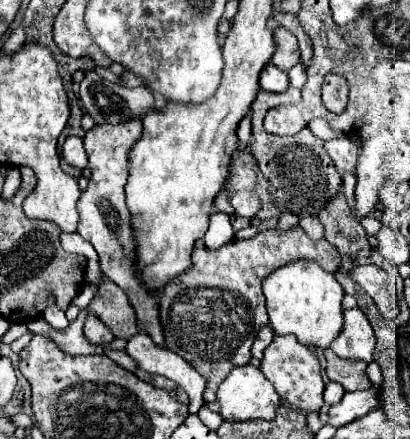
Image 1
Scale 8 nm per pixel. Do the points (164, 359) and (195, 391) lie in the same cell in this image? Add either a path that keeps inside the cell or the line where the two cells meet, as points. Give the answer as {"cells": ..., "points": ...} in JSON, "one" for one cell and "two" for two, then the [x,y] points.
{"cells":"one","points":[[184,370]]}

